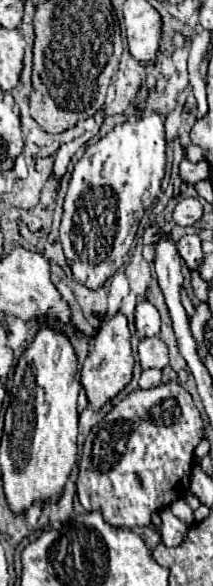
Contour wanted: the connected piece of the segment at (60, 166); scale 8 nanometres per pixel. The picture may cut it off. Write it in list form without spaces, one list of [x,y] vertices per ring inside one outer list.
[[[79,136],[79,138],[75,138],[75,140],[71,140],[71,142],[67,142],[67,144],[63,144],[63,146],[59,148],[57,160],[55,160],[55,166],[53,166],[53,174],[57,176],[57,180],[65,174],[71,156],[73,156],[83,144],[87,144],[87,140],[89,140],[89,136]]]

